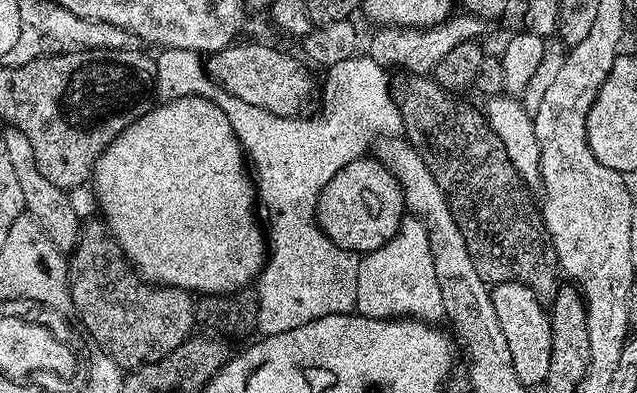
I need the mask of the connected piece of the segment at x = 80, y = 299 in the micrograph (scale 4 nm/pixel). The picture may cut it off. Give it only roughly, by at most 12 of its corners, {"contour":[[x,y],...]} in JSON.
{"contour":[[103,220],[67,258],[75,320],[121,370],[197,328],[187,289],[132,268]]}

